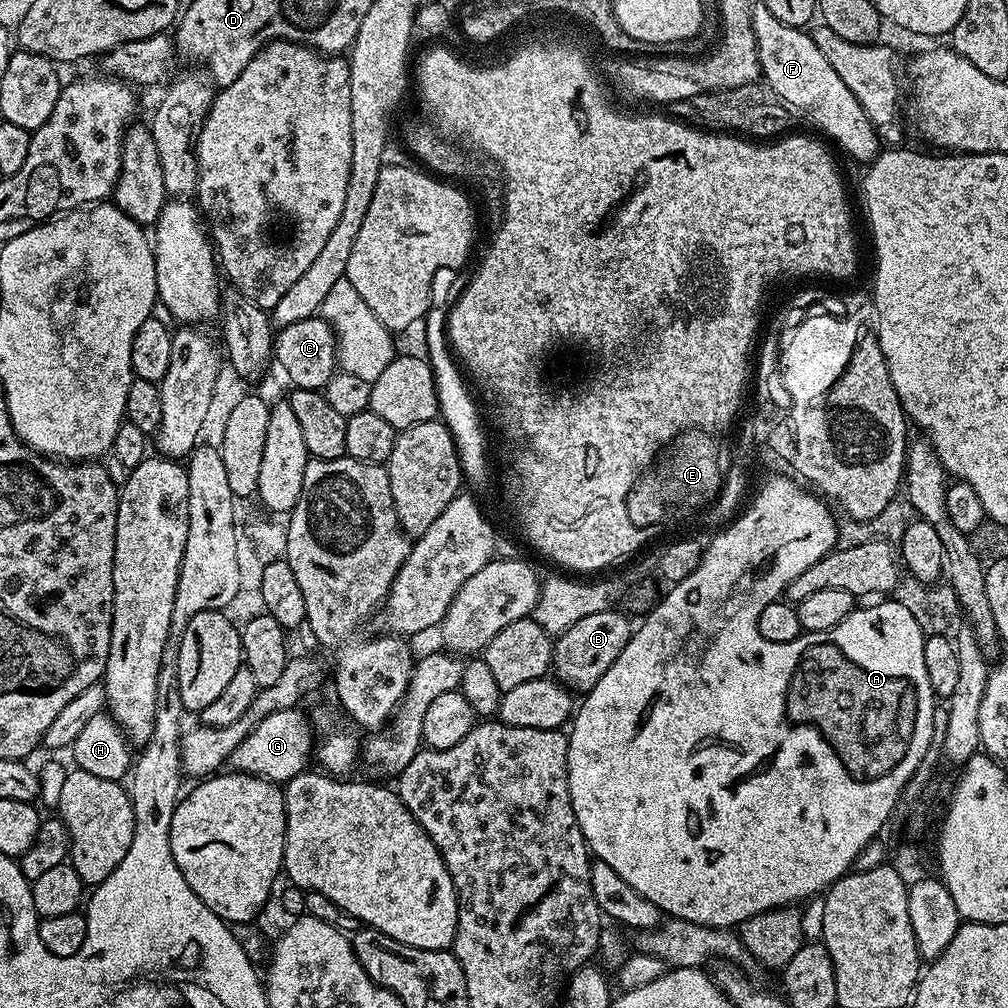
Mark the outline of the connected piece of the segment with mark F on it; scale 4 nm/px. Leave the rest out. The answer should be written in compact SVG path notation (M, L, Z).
M763 2L757 3L753 7L752 22L754 38L757 39L757 54L760 59L763 83L772 88L774 94L778 94L787 104L794 106L797 112L803 114L807 119L809 116L814 123L820 124L821 130L826 135L832 136L833 142L838 147L845 148L854 159L864 160L863 162L875 160L882 151L882 141L876 135L876 127L870 122L866 110L862 110L858 98L854 98L854 94L850 94L846 82L842 82L842 78L838 78L834 66L830 66L830 62L826 62L822 50L818 50L811 35L804 28L786 26L786 22L778 22L778 18L774 18L774 14L770 14L770 10L766 10Z

